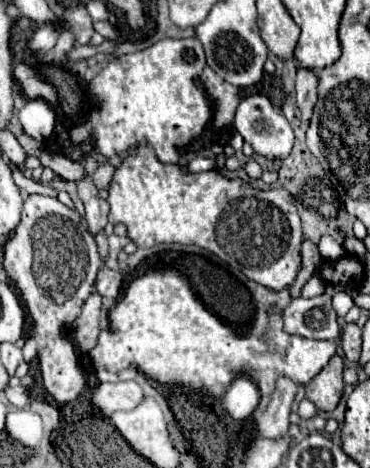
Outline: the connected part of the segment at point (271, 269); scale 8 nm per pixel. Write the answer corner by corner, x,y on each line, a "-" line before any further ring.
139,145
135,149
135,155
127,155
117,167
109,187
107,201
111,205
109,221
127,225
129,239
137,247
153,247
159,243
197,245
211,251
231,267
237,267
237,253
239,253
239,271
273,291
291,285
301,267
303,235
297,213
297,201
285,189
271,187
271,191
263,191
249,185
243,179
227,179
219,171
189,173
179,163
175,165
161,163
151,145

